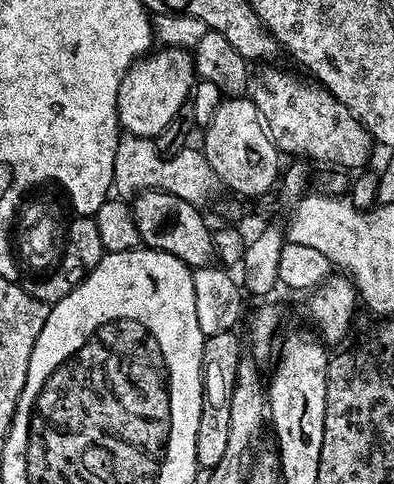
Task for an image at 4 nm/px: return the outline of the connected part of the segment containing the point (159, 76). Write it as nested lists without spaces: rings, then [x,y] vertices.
[[[161,46],[141,54],[121,75],[116,102],[119,126],[127,134],[137,135],[139,139],[155,140],[162,133],[162,129],[166,129],[166,125],[174,121],[178,109],[182,109],[189,102],[195,79],[196,70],[187,50]]]

